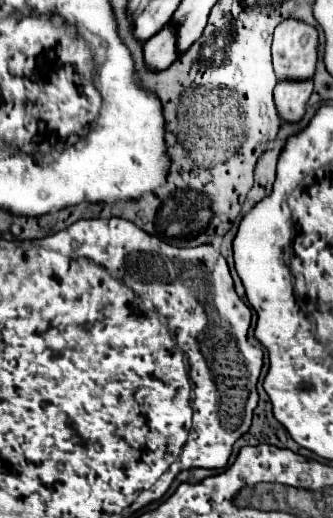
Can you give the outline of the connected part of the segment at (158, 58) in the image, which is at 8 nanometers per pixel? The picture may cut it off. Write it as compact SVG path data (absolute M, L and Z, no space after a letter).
M167 24L161 32L143 44L143 58L149 70L167 70L177 60L173 24Z

